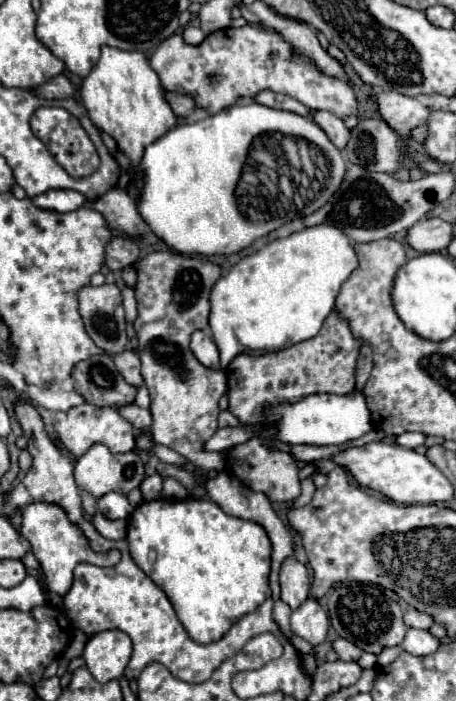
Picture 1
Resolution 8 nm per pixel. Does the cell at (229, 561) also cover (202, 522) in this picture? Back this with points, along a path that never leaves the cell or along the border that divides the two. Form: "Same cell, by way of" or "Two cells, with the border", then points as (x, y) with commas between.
Same cell, by way of (203, 538)

